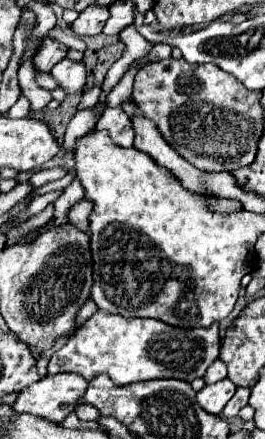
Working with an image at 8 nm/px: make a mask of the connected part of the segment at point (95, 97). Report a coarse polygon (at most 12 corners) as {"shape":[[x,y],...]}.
{"shape":[[101,85],[83,95],[81,107],[93,107],[103,93]]}

